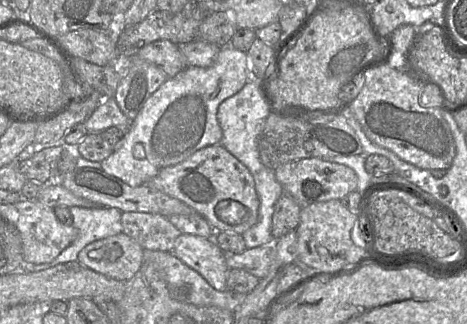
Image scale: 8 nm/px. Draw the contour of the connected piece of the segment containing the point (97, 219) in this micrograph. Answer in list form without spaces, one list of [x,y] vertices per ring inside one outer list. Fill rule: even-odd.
[[[73,206],[69,209],[73,216],[72,226],[78,230],[78,235],[75,240],[53,261],[34,266],[26,266],[26,269],[42,271],[58,264],[76,261],[79,252],[86,245],[123,232],[121,223],[121,215],[123,212],[117,208],[105,206],[84,208]]]

